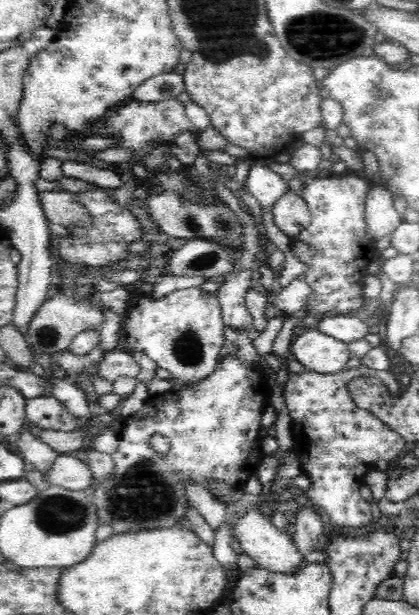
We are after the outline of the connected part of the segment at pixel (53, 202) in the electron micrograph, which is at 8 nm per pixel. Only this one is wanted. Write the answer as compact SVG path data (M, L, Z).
M43 191L40 203L46 220L52 224L68 227L69 224L88 222L89 215L83 206L77 205L69 191Z

